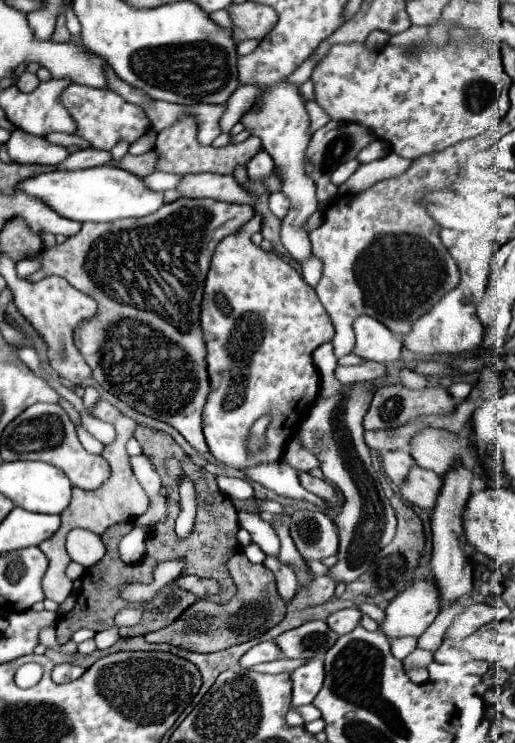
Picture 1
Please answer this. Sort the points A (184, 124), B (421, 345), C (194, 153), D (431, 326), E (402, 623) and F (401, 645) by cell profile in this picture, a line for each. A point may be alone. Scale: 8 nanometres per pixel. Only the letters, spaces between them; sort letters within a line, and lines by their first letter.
A C
B D
E
F

